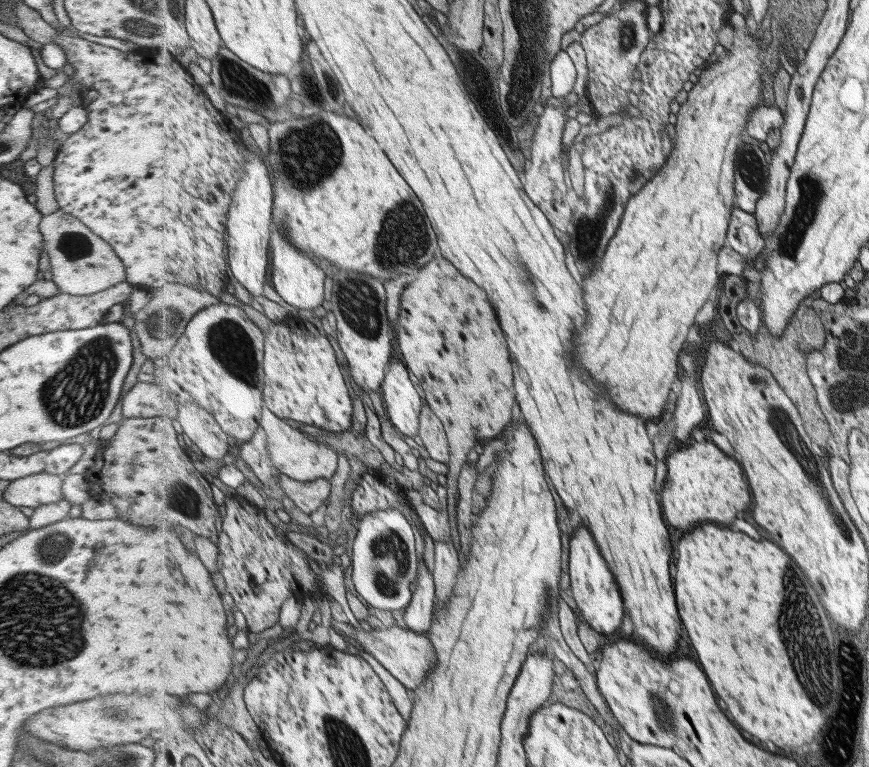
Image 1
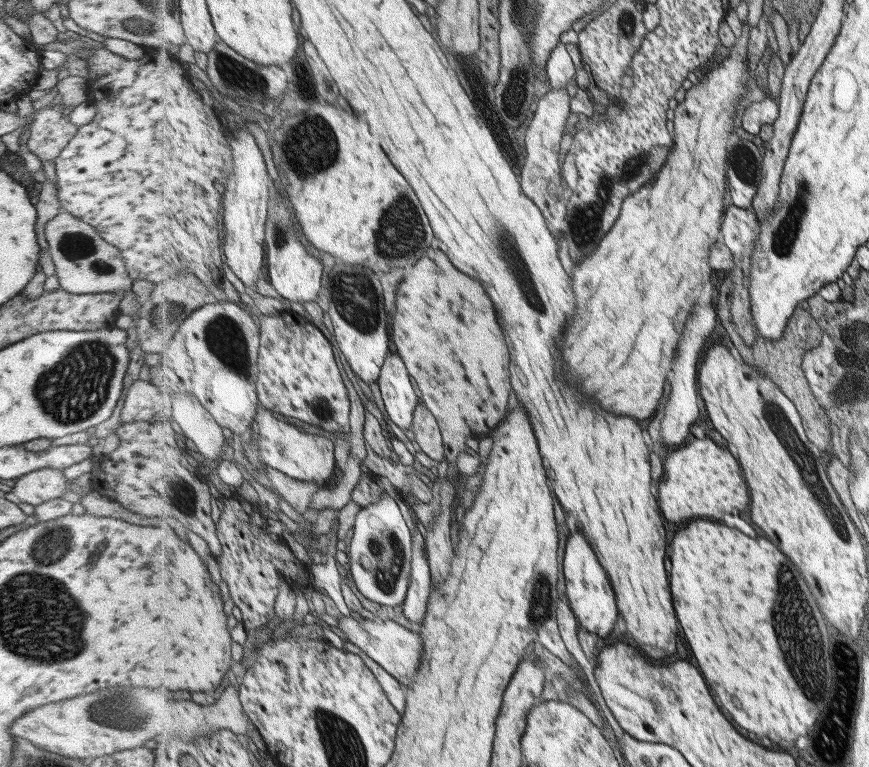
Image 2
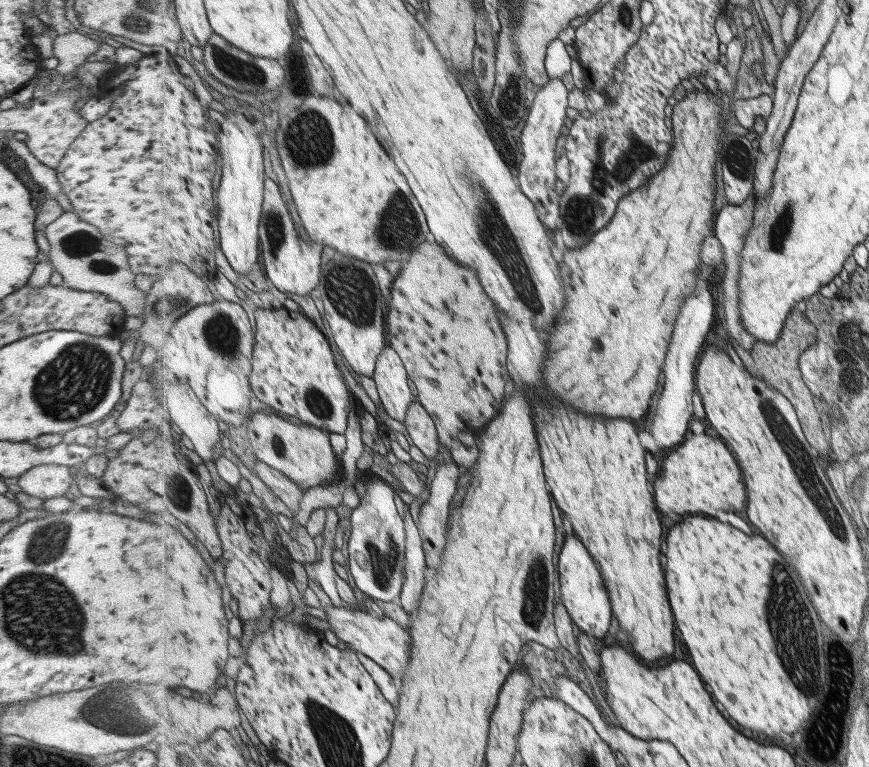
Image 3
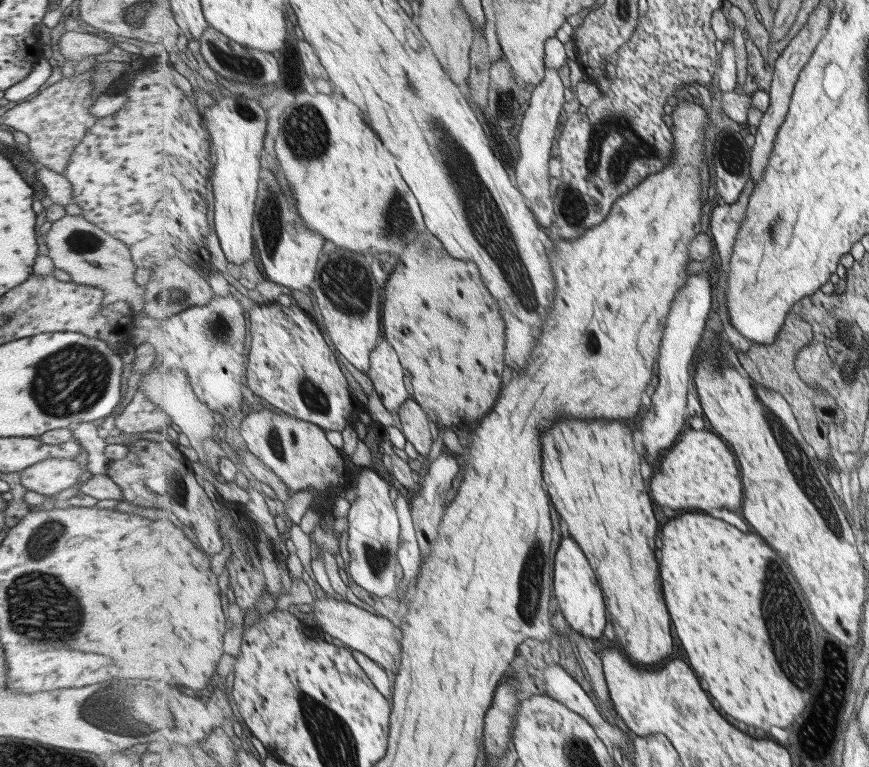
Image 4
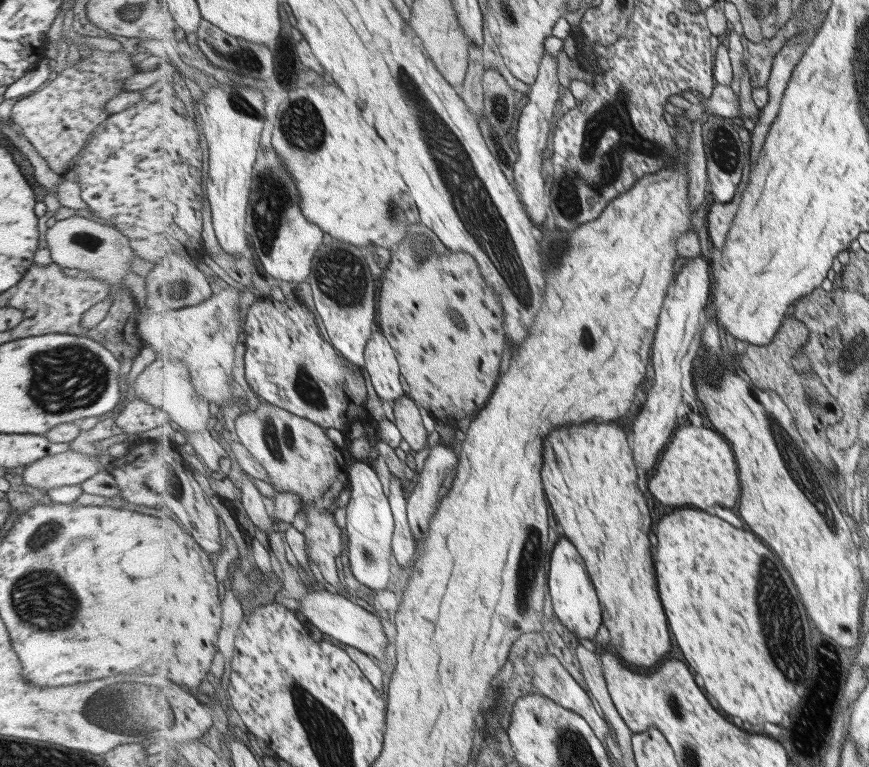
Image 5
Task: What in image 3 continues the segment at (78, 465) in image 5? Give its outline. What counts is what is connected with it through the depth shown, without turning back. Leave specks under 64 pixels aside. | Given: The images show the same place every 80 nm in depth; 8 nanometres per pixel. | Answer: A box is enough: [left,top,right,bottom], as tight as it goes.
[17,464,73,500]

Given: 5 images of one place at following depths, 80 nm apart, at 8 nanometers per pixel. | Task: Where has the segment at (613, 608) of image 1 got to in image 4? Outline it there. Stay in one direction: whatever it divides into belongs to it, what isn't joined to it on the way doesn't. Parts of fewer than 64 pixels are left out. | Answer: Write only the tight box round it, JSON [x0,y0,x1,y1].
[555,537,609,638]

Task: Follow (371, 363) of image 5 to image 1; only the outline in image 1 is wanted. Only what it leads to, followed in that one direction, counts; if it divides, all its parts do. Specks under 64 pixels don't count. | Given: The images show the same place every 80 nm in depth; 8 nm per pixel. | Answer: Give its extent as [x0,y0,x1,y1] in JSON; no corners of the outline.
[381,360,425,437]

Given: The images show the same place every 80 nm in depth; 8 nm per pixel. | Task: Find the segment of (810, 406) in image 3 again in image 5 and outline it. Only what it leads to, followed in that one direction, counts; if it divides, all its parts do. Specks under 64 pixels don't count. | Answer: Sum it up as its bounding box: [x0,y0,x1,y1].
[741,314,817,428]

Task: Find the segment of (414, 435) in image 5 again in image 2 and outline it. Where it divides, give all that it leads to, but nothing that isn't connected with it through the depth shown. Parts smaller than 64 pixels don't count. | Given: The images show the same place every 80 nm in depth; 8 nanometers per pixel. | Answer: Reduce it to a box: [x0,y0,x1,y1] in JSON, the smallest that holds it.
[411,402,447,463]

